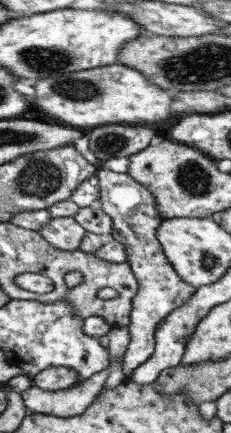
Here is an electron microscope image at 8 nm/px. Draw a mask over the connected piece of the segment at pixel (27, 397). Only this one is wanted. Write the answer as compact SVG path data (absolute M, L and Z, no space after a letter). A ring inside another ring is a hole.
M105 367L81 383L54 391L37 388L30 376L26 376L30 380L30 387L20 392L21 398L29 412L35 414L45 413L56 417L75 416L81 414L100 393L107 374L108 368Z

